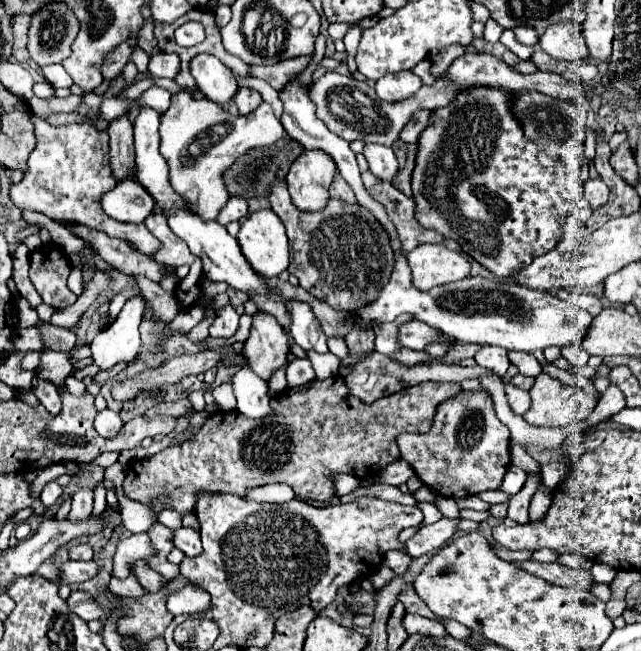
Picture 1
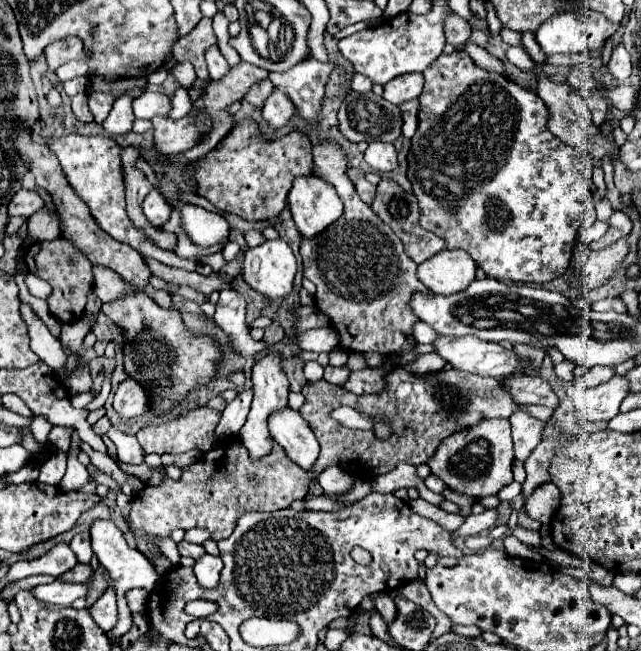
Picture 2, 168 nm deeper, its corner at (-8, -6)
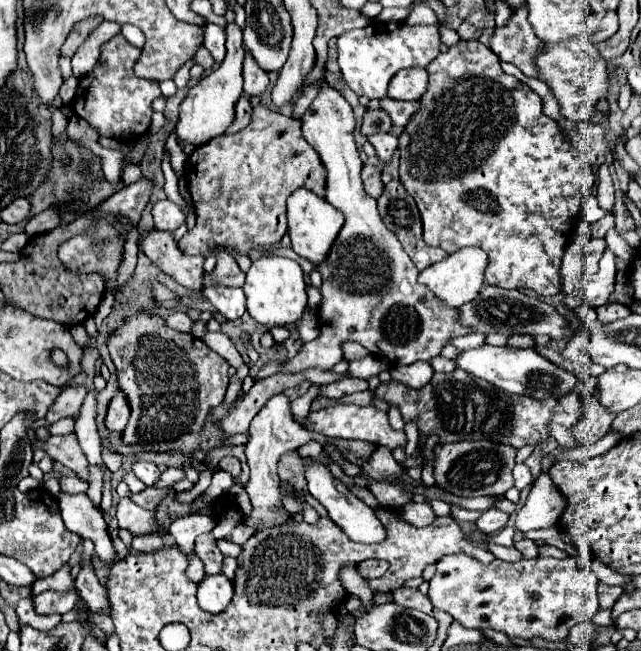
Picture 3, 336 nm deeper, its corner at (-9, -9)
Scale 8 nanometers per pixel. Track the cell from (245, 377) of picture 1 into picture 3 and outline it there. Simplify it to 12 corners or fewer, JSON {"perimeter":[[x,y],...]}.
{"perimeter":[[306,464],[308,492],[350,540],[380,544],[386,528],[326,466]]}

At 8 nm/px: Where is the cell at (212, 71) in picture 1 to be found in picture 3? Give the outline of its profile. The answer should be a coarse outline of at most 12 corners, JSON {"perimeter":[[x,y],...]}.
{"perimeter":[[218,24],[204,26],[204,46],[222,62],[226,32]]}

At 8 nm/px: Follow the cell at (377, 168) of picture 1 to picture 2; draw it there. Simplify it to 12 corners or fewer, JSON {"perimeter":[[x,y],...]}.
{"perimeter":[[375,141],[365,161],[377,173],[397,169],[397,151],[391,143]]}

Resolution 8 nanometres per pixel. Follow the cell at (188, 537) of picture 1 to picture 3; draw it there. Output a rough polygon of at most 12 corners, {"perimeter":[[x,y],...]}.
{"perimeter":[[224,574],[206,576],[198,606],[208,614],[230,606],[234,588]]}

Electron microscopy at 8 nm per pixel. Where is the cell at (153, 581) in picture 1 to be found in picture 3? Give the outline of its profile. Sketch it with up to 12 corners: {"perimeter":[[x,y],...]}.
{"perimeter":[[58,494],[70,532],[94,542],[108,564],[114,562],[104,516],[86,494]]}

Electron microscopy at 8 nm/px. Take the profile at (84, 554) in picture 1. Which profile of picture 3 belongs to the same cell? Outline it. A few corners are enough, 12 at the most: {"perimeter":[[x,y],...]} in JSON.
{"perimeter":[[42,592],[32,596],[36,614],[66,614],[74,594]]}

